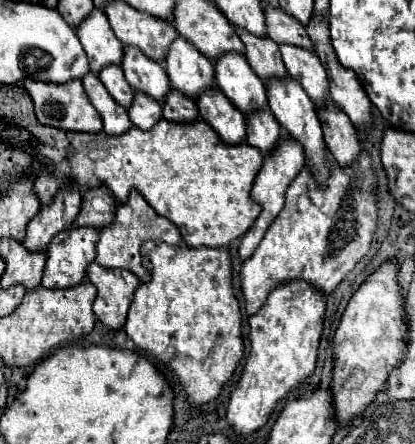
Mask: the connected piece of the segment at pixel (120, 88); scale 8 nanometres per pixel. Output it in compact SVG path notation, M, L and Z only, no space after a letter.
M111 64L111 66L101 68L99 80L105 84L105 88L115 98L117 104L121 104L123 108L129 108L129 102L131 102L131 96L133 96L133 88L127 84L121 66Z

